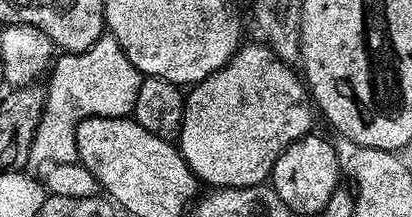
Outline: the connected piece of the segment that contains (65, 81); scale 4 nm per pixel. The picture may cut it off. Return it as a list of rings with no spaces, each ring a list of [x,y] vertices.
[[[104,34],[85,51],[59,55],[51,65],[47,80],[48,88],[28,150],[28,160],[36,166],[77,161],[77,127],[88,117],[131,115],[143,75],[126,57],[117,40]]]

